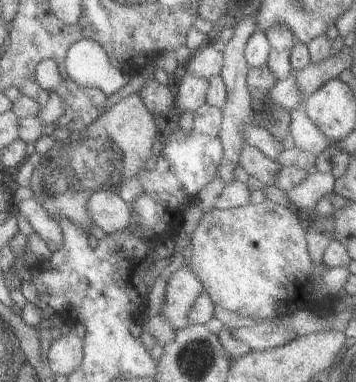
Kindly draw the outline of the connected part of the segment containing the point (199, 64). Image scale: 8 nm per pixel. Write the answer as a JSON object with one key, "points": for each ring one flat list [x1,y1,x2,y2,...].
{"points":[[205,43,191,51,189,60,184,64,183,74,189,73,193,77,208,81,211,77,219,76,221,67,223,67,222,53,215,50,211,43]]}

